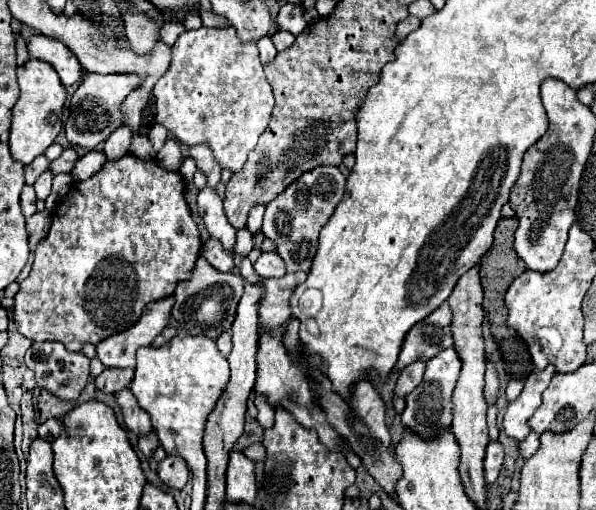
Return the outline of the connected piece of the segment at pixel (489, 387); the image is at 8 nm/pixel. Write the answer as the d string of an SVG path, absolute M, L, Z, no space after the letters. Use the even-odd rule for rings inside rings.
M487 363L487 373L485 373L485 401L487 403L495 403L497 389L499 389L499 381L497 381L495 369L493 369L493 365Z

